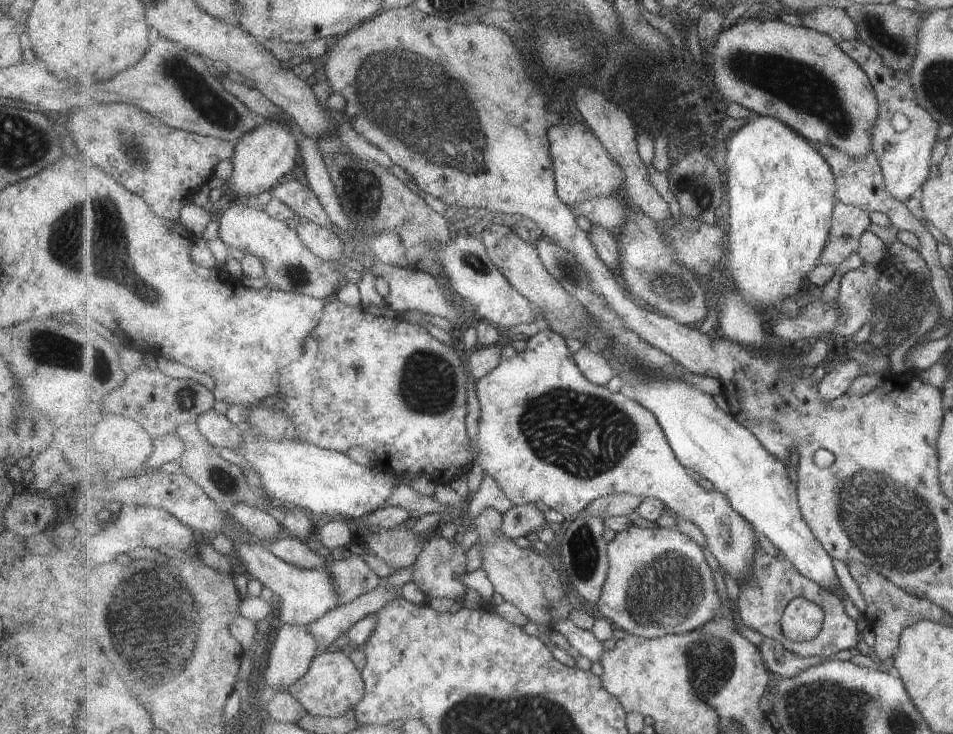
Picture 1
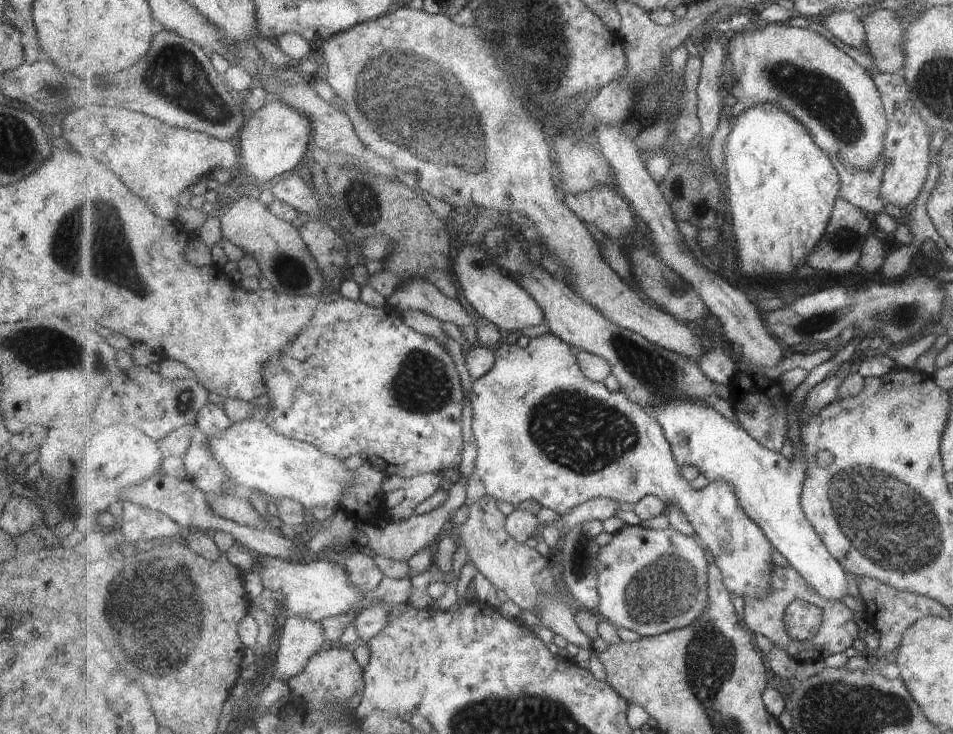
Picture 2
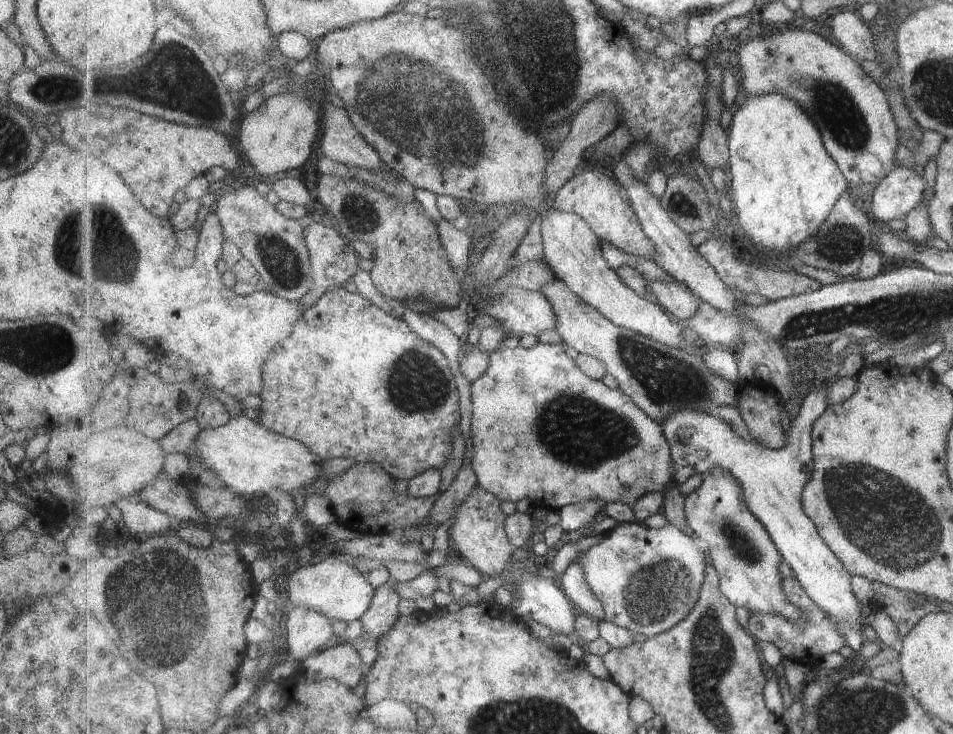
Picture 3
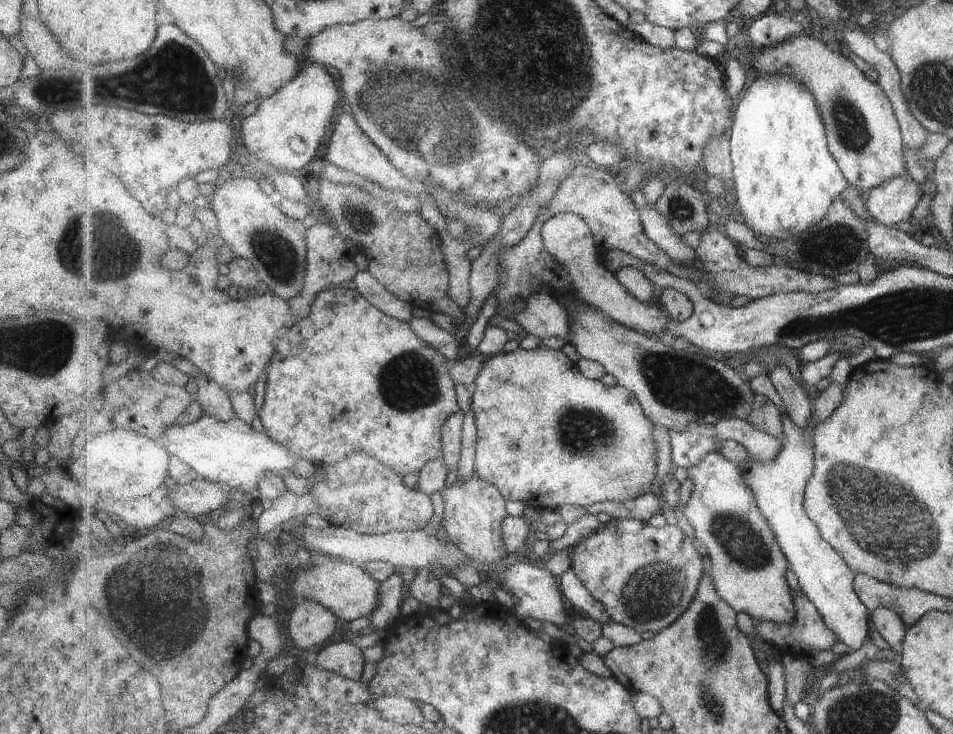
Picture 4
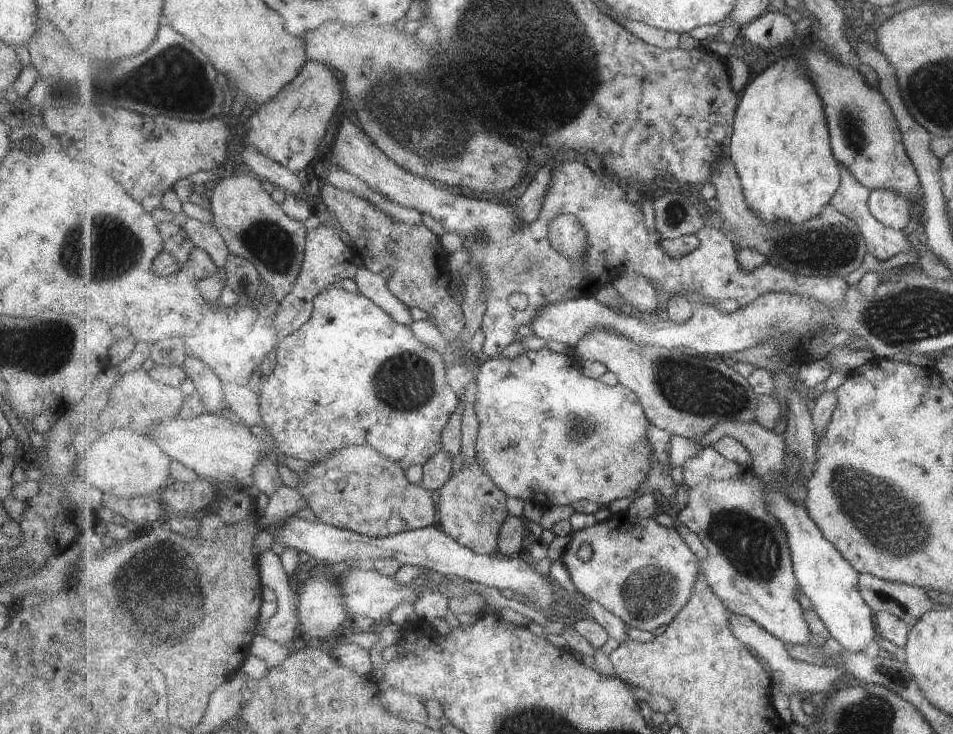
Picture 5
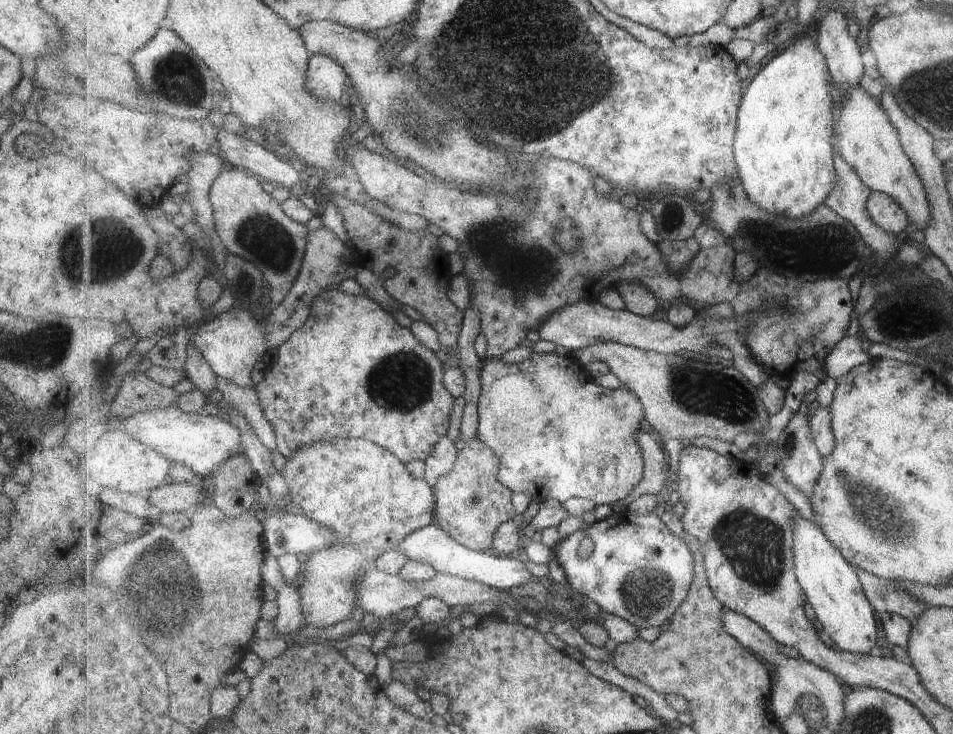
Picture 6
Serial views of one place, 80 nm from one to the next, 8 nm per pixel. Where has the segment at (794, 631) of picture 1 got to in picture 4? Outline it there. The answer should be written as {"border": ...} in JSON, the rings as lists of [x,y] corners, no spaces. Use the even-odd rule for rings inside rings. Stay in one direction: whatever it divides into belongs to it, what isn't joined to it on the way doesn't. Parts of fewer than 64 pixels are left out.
{"border":[[[539,344],[537,348],[530,351],[517,349],[514,352],[498,353],[493,357],[486,358],[484,369],[478,376],[472,391],[474,395],[472,411],[478,428],[476,474],[480,475],[483,480],[493,483],[501,491],[505,500],[528,502],[529,505],[538,510],[543,508],[559,510],[565,505],[586,507],[597,504],[597,502],[607,502],[607,500],[631,505],[637,497],[657,488],[655,485],[657,481],[657,442],[653,438],[653,429],[657,426],[647,416],[638,398],[629,389],[623,388],[619,384],[615,387],[607,387],[599,380],[586,377],[577,366],[577,363],[572,362],[571,358],[562,349],[551,349]],[[712,453],[697,467],[690,469],[689,475],[696,485],[691,499],[683,512],[695,532],[695,538],[708,550],[710,569],[717,592],[738,613],[749,613],[755,619],[776,623],[792,623],[797,616],[794,596],[785,574],[791,570],[790,562],[782,551],[776,533],[761,514],[752,488],[745,482],[743,468],[736,462],[725,459],[721,453]]]}

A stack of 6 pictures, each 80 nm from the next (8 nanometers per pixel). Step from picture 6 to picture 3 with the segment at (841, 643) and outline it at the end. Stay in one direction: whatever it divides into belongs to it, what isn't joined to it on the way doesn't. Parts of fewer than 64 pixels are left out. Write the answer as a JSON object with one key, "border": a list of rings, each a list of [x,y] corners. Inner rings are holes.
{"border":[[[815,384],[807,394],[800,413],[791,422],[785,422],[786,444],[781,449],[769,449],[742,439],[742,436],[739,436],[723,419],[698,410],[679,411],[672,416],[672,419],[663,421],[661,426],[670,444],[672,462],[675,467],[691,465],[702,476],[717,467],[723,467],[741,483],[744,490],[744,501],[748,504],[749,510],[753,513],[753,516],[757,517],[757,520],[761,521],[761,524],[765,525],[765,528],[772,536],[773,542],[776,544],[777,550],[784,556],[784,560],[794,571],[793,574],[804,585],[809,596],[812,596],[812,599],[831,618],[836,620],[838,628],[847,639],[848,646],[855,653],[859,653],[865,646],[866,638],[863,635],[863,628],[865,628],[867,621],[861,618],[860,600],[853,592],[853,574],[848,571],[848,568],[845,568],[841,559],[835,555],[832,548],[829,548],[829,545],[824,541],[817,525],[809,518],[808,513],[804,511],[802,501],[805,485],[812,478],[816,465],[812,432],[817,420],[827,410],[827,406],[827,388],[822,388]]]}

